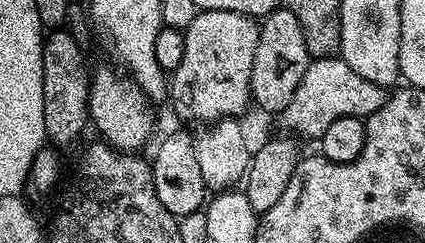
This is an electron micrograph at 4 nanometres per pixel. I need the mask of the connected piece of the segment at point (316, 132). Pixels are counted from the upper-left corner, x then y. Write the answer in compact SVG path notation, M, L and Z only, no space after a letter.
M339 56L314 58L310 61L307 72L303 72L303 80L299 88L295 88L291 104L287 104L287 108L281 111L279 121L287 129L294 130L289 132L298 139L320 140L323 132L327 132L327 127L343 116L370 118L385 103L386 97L386 87L371 84L371 80L363 80L363 76L359 76L359 72L353 71L351 64L347 64Z

